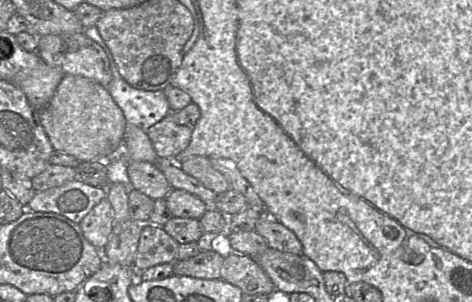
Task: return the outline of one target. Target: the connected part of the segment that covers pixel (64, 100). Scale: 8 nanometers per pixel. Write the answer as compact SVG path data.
M63 75L53 98L42 111L38 112L38 116L39 116L40 124L43 127L55 152L61 152L64 154L72 155L76 159L78 159L80 162L81 161L105 162L107 164L108 162L111 162L108 159L109 156L113 154L114 152L117 152L120 149L121 145L124 144L124 135L125 135L125 130L127 127L127 121L124 117L122 110L115 103L115 101L113 100L109 92L106 90L106 88L104 88L99 83L95 82L94 80L86 78L86 77L76 76L76 75Z

